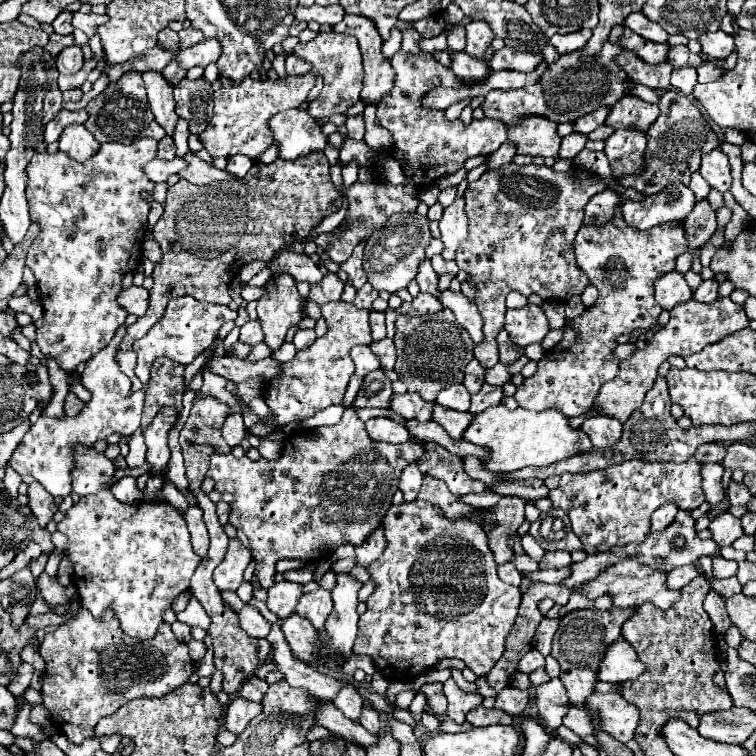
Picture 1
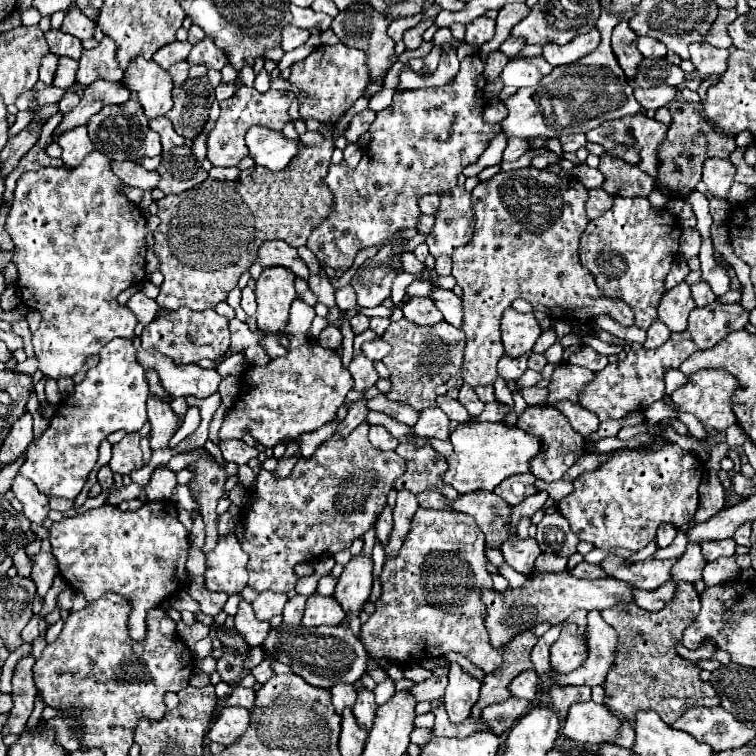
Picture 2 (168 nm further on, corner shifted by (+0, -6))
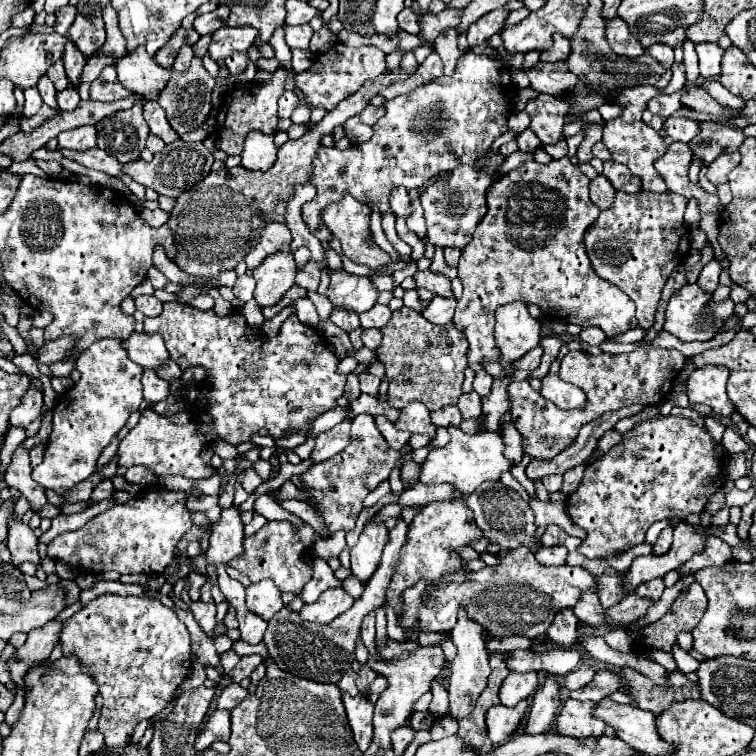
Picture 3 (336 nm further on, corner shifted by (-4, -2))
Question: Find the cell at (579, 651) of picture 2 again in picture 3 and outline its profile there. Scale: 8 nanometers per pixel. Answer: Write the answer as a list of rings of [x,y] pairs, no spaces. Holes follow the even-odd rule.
[[[572,609],[558,611],[558,615],[554,615],[554,621],[548,627],[546,635],[558,647],[574,647],[576,645],[576,637],[574,637],[574,611]]]

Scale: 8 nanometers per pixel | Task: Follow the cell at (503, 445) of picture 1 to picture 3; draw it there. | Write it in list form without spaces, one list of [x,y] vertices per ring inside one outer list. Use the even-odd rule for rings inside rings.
[[[448,427],[450,441],[446,447],[430,449],[422,471],[420,471],[420,483],[424,485],[438,485],[438,483],[448,483],[456,491],[470,495],[478,485],[484,481],[498,481],[504,471],[510,471],[510,461],[502,455],[504,451],[504,441],[500,435],[484,431],[484,433],[474,433],[466,435],[460,427]]]

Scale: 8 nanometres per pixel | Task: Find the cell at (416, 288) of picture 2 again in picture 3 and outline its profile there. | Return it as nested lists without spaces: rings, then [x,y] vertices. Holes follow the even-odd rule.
[[[370,275],[370,281],[378,291],[392,291],[392,287],[394,287],[392,275]]]

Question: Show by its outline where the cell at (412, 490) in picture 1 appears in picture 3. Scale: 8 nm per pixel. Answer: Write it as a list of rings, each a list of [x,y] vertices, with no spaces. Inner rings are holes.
[[[400,519],[398,525],[390,531],[390,541],[384,547],[378,569],[374,571],[362,597],[356,599],[356,603],[352,605],[350,611],[338,615],[334,621],[330,621],[326,625],[320,625],[320,623],[310,623],[310,621],[300,619],[300,615],[296,611],[292,611],[290,607],[282,607],[268,621],[268,629],[264,633],[264,643],[268,647],[268,653],[272,655],[272,659],[276,661],[276,665],[282,671],[288,671],[292,675],[298,675],[302,679],[312,679],[318,683],[338,683],[338,679],[342,677],[342,671],[346,671],[346,667],[352,667],[350,663],[354,659],[354,643],[356,643],[356,637],[360,631],[362,617],[366,613],[370,613],[372,609],[378,609],[384,603],[386,587],[388,587],[392,571],[398,563],[402,543],[406,543],[406,531],[408,531],[408,525]]]

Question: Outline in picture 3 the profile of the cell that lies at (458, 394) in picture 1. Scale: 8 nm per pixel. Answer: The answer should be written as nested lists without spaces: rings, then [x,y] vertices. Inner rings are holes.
[[[450,405],[450,407],[444,407],[444,409],[432,411],[430,417],[432,417],[432,423],[434,423],[436,427],[446,427],[446,425],[458,427],[460,421],[462,421],[462,415],[460,415],[460,411],[458,411],[456,405]]]

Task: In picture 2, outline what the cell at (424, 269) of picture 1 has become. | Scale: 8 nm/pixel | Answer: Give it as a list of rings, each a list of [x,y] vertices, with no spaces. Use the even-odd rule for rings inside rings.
[[[408,253],[408,255],[402,255],[402,267],[406,273],[414,275],[418,281],[422,279],[422,269],[424,269],[424,263],[420,263],[414,253]]]

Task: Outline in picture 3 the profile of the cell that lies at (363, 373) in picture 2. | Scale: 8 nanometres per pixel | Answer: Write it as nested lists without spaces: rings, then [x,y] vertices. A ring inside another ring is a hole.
[[[360,373],[358,375],[360,390],[362,393],[369,394],[374,397],[378,397],[378,387],[380,387],[380,377],[374,377],[370,373]]]

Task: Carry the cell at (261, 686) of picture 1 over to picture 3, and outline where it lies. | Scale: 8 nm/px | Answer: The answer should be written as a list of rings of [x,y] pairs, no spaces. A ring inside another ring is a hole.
[[[230,683],[230,685],[226,685],[226,687],[222,689],[220,697],[216,699],[216,705],[218,705],[218,709],[232,711],[232,709],[234,709],[246,695],[248,695],[246,689],[242,689],[242,687],[236,685],[236,683]]]

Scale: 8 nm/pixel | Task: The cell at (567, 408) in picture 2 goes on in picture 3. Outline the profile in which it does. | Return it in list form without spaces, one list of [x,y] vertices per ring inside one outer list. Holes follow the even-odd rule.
[[[548,373],[542,377],[542,389],[540,389],[542,397],[550,399],[552,403],[556,403],[562,409],[574,409],[574,407],[582,407],[582,403],[586,403],[586,395],[582,389],[574,387],[572,383],[566,383],[560,379],[558,373]]]

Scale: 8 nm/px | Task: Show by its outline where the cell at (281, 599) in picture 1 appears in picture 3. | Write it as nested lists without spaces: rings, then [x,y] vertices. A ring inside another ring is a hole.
[[[258,581],[246,587],[246,605],[254,615],[260,615],[264,621],[282,609],[282,593],[270,581]]]

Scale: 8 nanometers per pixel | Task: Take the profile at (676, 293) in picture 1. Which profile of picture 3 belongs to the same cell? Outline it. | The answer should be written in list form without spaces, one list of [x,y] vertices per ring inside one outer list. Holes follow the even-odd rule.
[[[684,285],[682,289],[678,289],[668,303],[666,309],[666,323],[664,323],[664,331],[672,333],[674,337],[678,337],[680,341],[710,341],[714,339],[724,323],[728,319],[732,319],[734,315],[734,301],[732,299],[724,299],[724,305],[718,305],[712,297],[712,293],[704,291],[698,285]],[[724,315],[724,321],[714,321],[716,317]]]

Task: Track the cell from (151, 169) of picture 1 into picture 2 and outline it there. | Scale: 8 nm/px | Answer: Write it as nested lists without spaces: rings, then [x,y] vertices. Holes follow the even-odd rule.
[[[114,161],[114,173],[130,187],[154,189],[160,183],[160,175],[156,171],[148,171],[142,165],[134,165],[132,161]]]

